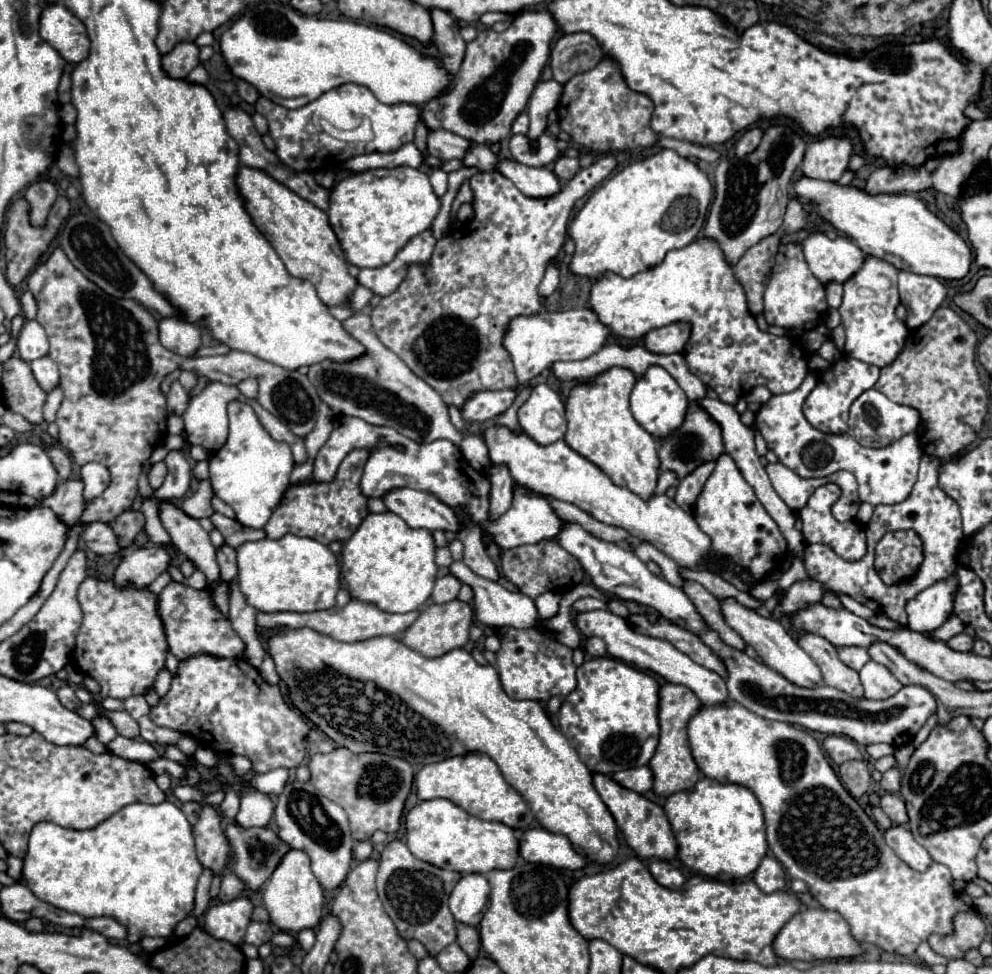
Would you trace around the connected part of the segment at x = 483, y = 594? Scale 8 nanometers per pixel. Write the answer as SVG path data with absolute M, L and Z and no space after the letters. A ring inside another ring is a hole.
M454 561L450 565L450 573L454 577L458 577L462 583L472 585L472 589L474 589L474 615L476 615L476 619L482 625L496 627L496 629L500 629L500 627L528 629L528 627L534 627L536 625L536 621L538 621L538 609L536 609L534 599L530 599L528 595L524 595L520 591L508 591L506 587L502 587L496 581L488 581L484 577L474 575L462 561Z

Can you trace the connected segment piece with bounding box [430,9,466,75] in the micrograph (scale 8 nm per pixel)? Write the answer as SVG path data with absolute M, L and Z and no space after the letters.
M430 9L430 15L434 25L434 43L440 49L440 59L444 61L444 67L454 75L462 65L466 43L460 37L458 25L448 11Z

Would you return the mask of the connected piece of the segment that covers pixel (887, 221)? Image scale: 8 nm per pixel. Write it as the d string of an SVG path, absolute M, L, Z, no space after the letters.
M800 175L798 179L792 179L792 187L794 187L798 199L812 203L816 207L818 215L826 223L830 223L834 229L848 235L866 255L880 257L880 259L896 265L896 269L912 271L918 275L934 275L940 279L962 279L970 269L972 251L964 243L964 239L956 231L952 231L942 219L938 219L932 211L928 211L928 207L914 195L908 195L908 193L870 195L868 191L854 187L854 185L840 185L838 181L820 181L820 179L804 177L804 175Z

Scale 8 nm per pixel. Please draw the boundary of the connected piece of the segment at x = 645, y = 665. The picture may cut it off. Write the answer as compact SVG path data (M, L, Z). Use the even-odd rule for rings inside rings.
M598 609L598 611L586 611L586 613L578 613L576 617L576 625L578 629L586 635L586 637L600 637L606 641L606 647L608 647L608 653L620 661L626 661L626 663L636 663L640 669L646 669L646 671L652 671L660 677L664 677L666 681L670 683L678 683L678 685L684 685L688 689L692 689L698 699L702 701L704 707L710 707L710 705L722 705L728 701L728 693L726 693L726 681L716 673L716 671L710 671L710 669L704 669L702 665L694 663L688 655L680 653L672 643L668 641L662 641L662 639L654 639L654 637L646 637L646 635L640 635L640 633L634 633L626 621L618 615L612 615L610 611L606 609Z

